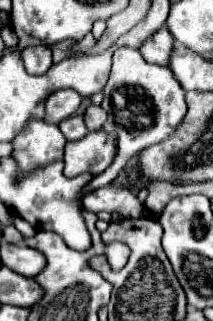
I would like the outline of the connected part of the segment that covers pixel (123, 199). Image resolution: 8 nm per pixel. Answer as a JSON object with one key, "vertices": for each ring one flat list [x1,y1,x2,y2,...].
{"vertices":[[110,183,108,187,92,191,90,195,84,197,82,205,92,213,108,211,108,213,118,213,122,217,146,215,146,207,138,201,138,197,126,185,118,185,118,183]]}

